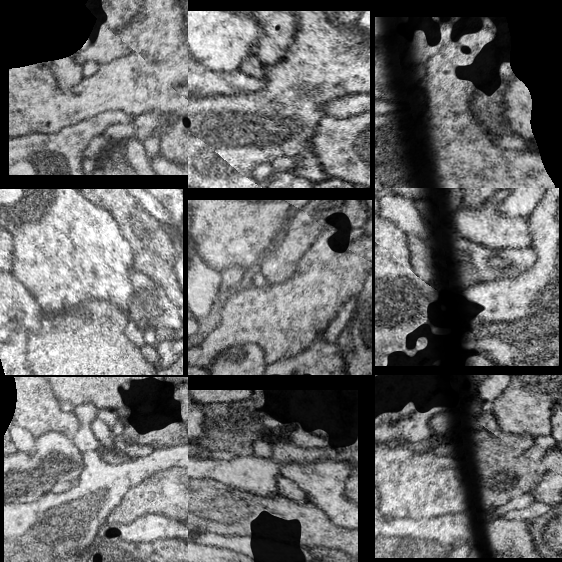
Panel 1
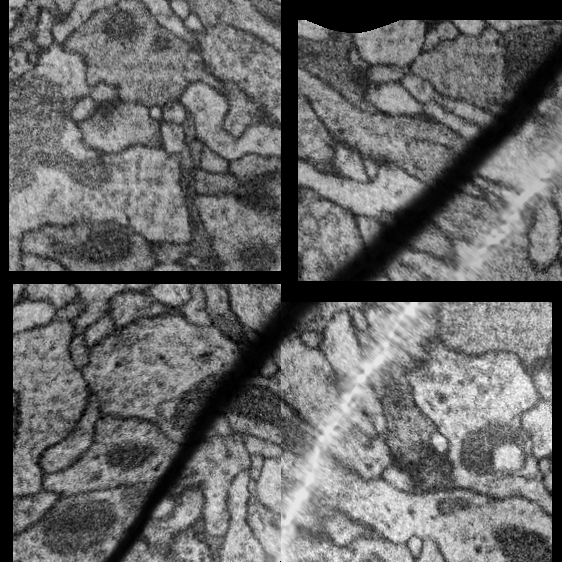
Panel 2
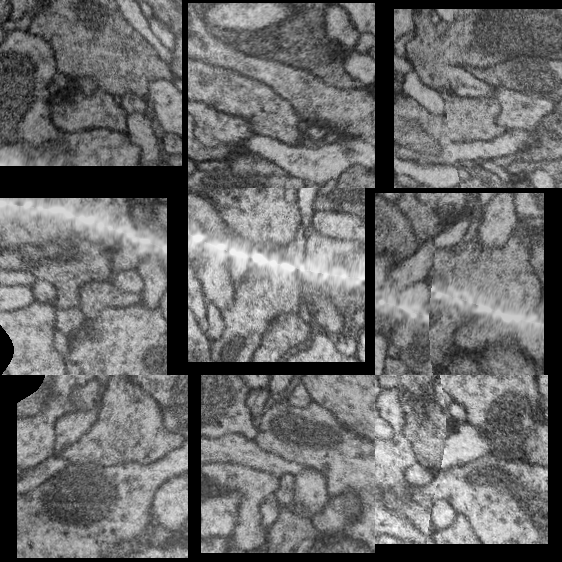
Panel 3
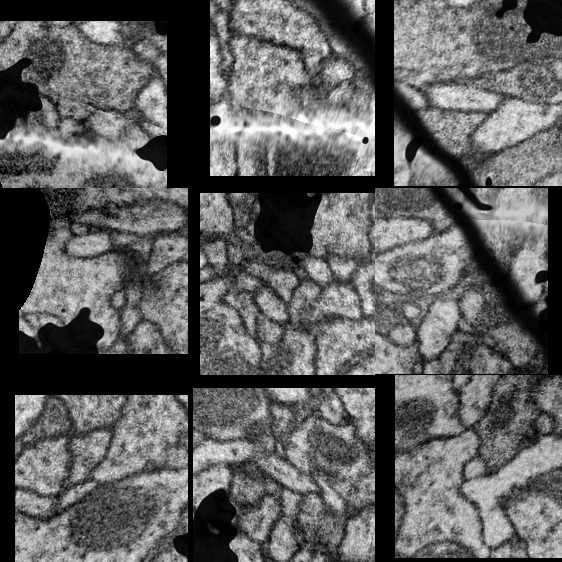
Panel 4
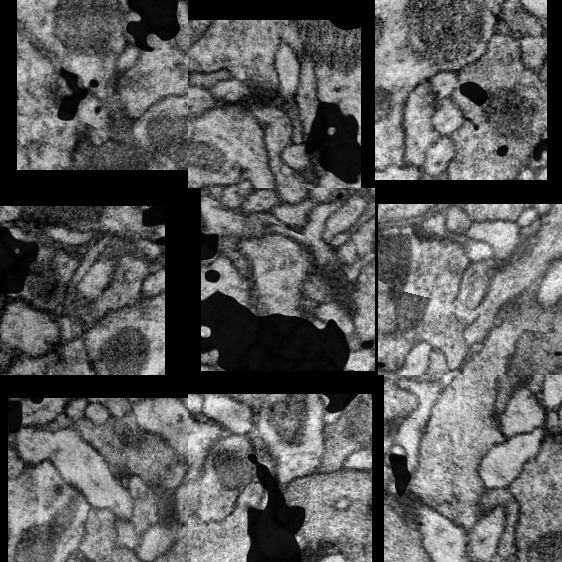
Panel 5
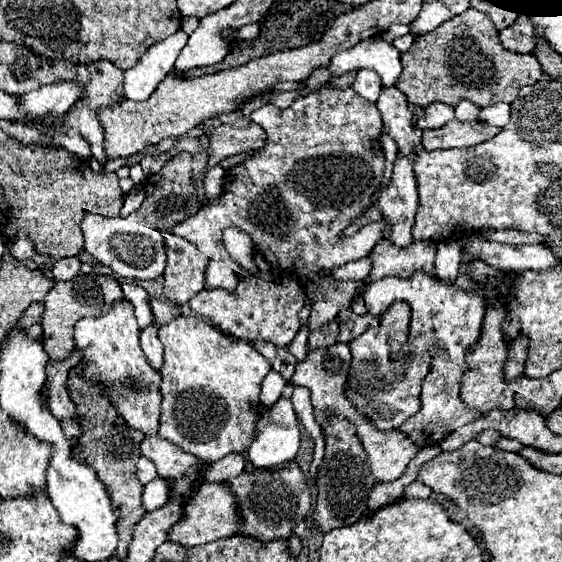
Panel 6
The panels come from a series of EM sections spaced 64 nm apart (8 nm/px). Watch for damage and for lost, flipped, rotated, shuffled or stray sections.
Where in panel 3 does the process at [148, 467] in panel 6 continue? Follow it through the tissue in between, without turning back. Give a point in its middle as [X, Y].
[419, 476]

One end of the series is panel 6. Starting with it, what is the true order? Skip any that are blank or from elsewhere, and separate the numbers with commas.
6, 5, 4, 3, 2, 1

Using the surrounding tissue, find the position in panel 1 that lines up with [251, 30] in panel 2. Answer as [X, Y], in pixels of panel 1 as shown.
[436, 518]

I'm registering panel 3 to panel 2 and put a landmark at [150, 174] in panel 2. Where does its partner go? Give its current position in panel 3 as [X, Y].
[108, 154]

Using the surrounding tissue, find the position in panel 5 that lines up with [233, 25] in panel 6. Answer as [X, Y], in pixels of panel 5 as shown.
[547, 382]

